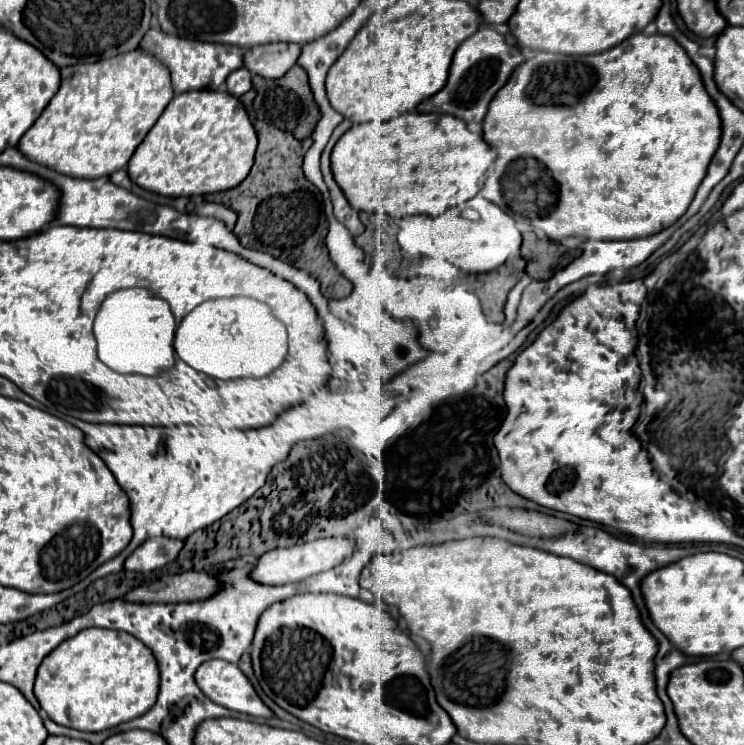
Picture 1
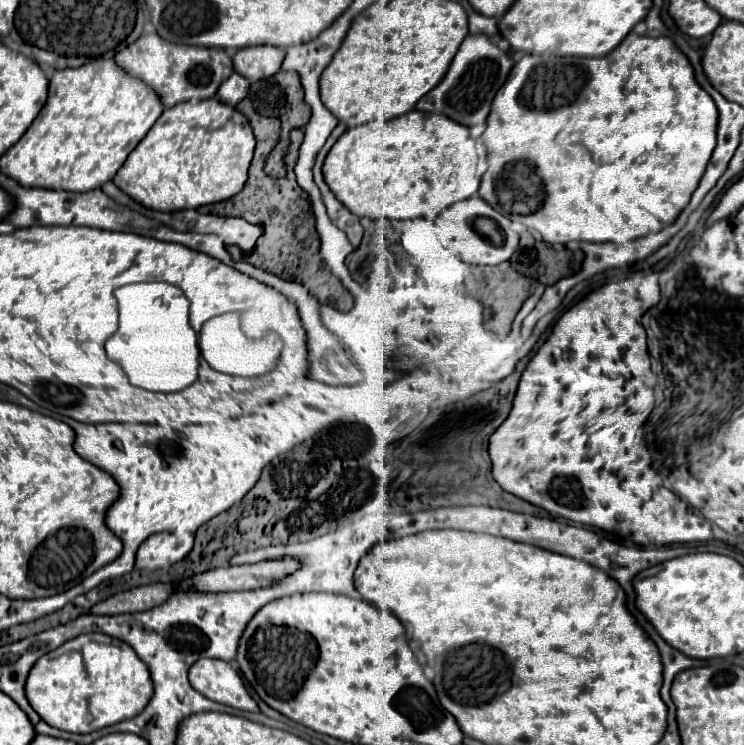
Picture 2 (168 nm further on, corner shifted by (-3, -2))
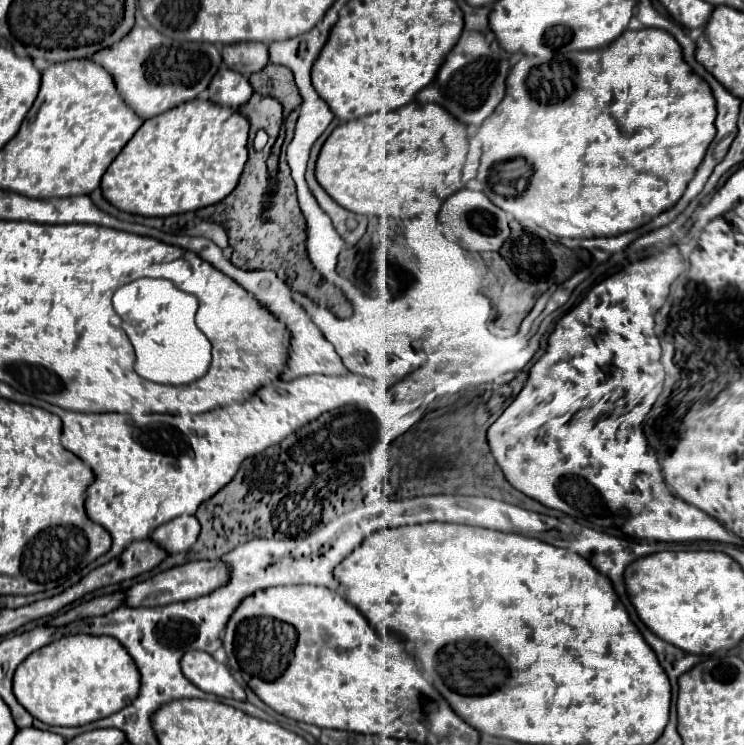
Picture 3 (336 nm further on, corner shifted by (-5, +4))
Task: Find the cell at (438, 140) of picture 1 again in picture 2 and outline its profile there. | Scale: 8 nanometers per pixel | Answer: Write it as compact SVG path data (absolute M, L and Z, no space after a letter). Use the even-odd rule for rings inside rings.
M409 111L391 121L371 121L361 127L347 129L329 151L323 175L331 191L357 217L371 219L435 219L443 209L469 199L478 191L482 176L488 169L487 153L477 153L469 132L473 127L459 125L441 113Z

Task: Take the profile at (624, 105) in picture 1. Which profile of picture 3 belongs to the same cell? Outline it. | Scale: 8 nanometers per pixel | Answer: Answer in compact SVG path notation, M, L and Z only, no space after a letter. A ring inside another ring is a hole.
M655 27L641 31L627 29L603 49L561 53L547 63L539 63L537 57L529 55L521 57L509 71L505 99L499 103L497 111L493 111L493 115L489 115L489 119L485 119L485 123L479 127L477 137L483 145L477 181L483 185L483 193L491 203L511 213L517 221L531 219L555 237L611 237L649 223L655 215L673 207L673 203L683 195L689 179L693 177L693 171L697 171L701 165L707 147L715 137L715 99L709 91L709 85L683 61L681 47L673 35Z

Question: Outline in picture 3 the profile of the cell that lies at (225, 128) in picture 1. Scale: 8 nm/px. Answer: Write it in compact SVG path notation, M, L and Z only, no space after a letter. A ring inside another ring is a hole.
M193 99L145 121L101 179L103 197L119 211L141 217L169 217L215 205L225 199L237 185L247 161L249 121L231 107L217 107L201 99Z

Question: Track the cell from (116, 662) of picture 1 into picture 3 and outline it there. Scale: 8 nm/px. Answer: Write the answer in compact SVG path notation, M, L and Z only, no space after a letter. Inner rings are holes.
M67 635L31 653L13 675L15 699L47 725L77 727L121 711L133 701L141 677L129 653L113 637Z

